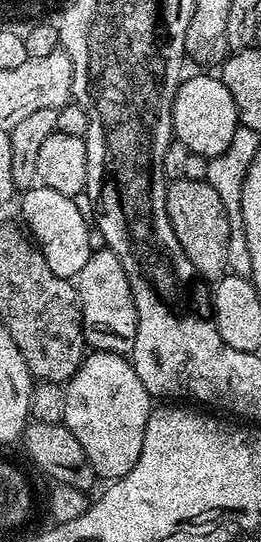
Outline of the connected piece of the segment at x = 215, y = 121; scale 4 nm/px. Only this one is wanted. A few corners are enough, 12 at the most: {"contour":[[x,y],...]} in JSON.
{"contour":[[186,76],[171,111],[173,136],[206,158],[239,132],[220,76]]}

